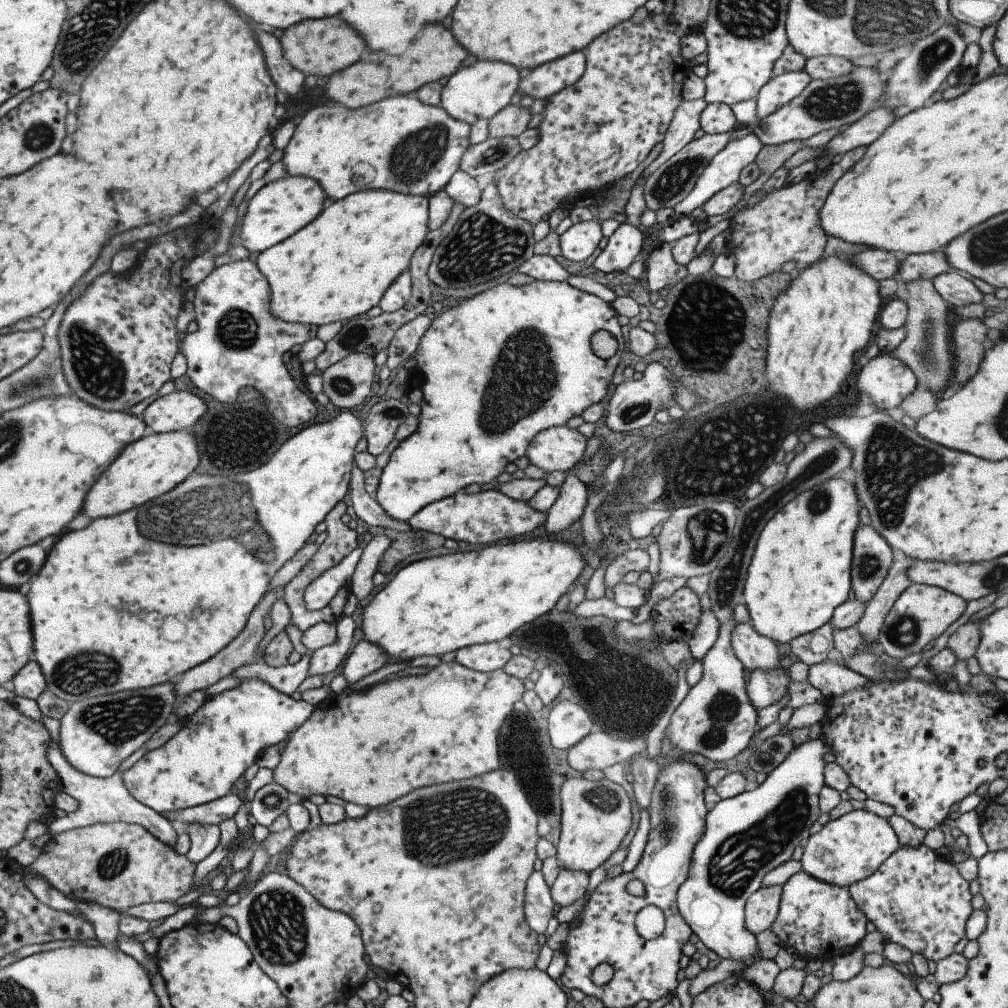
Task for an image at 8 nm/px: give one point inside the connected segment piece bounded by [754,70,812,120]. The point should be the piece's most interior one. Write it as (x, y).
(778, 90)

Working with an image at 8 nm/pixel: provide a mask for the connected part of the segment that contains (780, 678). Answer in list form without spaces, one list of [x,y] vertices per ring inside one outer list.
[[[773,668],[769,672],[765,670],[753,670],[747,678],[745,690],[749,704],[756,711],[767,708],[769,704],[775,704],[779,698],[783,698],[789,686],[789,676],[785,669]]]

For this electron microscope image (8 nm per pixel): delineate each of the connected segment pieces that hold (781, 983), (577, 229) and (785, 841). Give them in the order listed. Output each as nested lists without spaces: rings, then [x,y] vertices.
[[[808,960],[803,969],[793,967],[785,968],[777,973],[774,978],[771,990],[777,1000],[791,1000],[801,993],[802,984],[805,980],[805,974],[821,968],[821,960]]]
[[[593,220],[571,224],[558,236],[560,254],[567,260],[581,262],[595,252],[601,236],[600,224]]]
[[[815,738],[795,746],[787,758],[766,774],[765,779],[754,790],[743,791],[733,798],[720,799],[708,807],[705,828],[699,842],[691,853],[685,880],[676,892],[676,906],[692,934],[703,943],[705,950],[715,952],[721,959],[739,960],[747,968],[753,960],[759,959],[756,936],[745,930],[744,904],[748,896],[761,886],[761,878],[791,858],[795,846],[809,836],[811,824],[820,814],[818,794],[823,784],[823,756],[829,746],[821,738]]]

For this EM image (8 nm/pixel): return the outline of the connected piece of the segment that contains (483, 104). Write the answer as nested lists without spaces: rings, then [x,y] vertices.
[[[479,60],[469,66],[460,67],[442,86],[438,106],[453,120],[461,120],[471,125],[477,120],[490,119],[503,107],[509,105],[511,96],[517,92],[521,80],[521,72],[507,64],[489,60]]]

